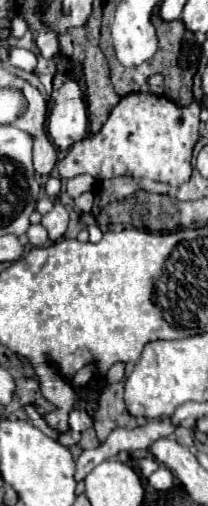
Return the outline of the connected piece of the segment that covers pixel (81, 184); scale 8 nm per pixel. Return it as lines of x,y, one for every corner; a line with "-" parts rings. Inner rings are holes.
82,174
82,176
76,176
76,178
70,178
68,184
66,184
66,190
68,190
68,196
70,198
78,198
80,194
84,192
90,192
94,188
94,178
88,176
88,174

